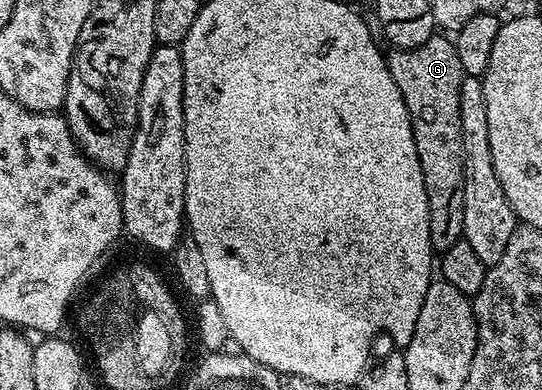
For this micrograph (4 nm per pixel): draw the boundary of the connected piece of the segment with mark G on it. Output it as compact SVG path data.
M435 34L418 48L403 48L391 53L388 63L392 82L396 82L400 98L404 98L404 106L408 106L412 138L416 142L416 158L420 158L420 170L424 174L430 247L441 254L448 250L448 246L456 246L464 230L466 174L460 122L460 86L464 73L460 66L460 54L456 54L454 41L446 34Z

